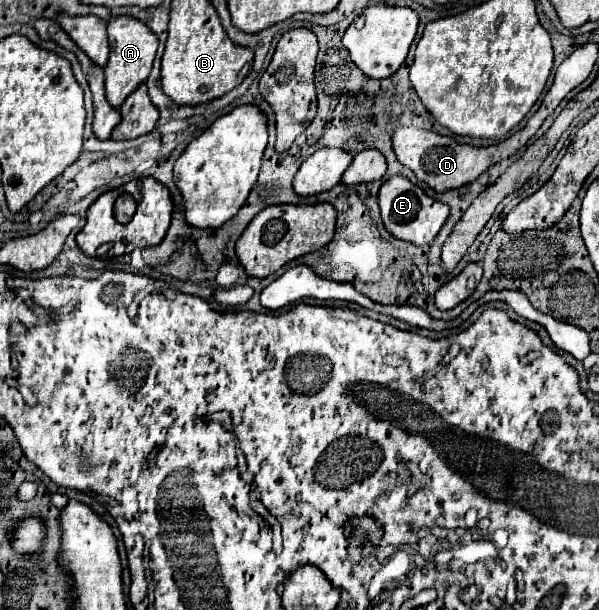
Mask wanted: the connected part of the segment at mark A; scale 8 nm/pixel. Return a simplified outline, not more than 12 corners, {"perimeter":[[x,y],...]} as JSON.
{"perimeter":[[138,18],[108,20],[106,98],[120,108],[148,78],[158,38]]}

